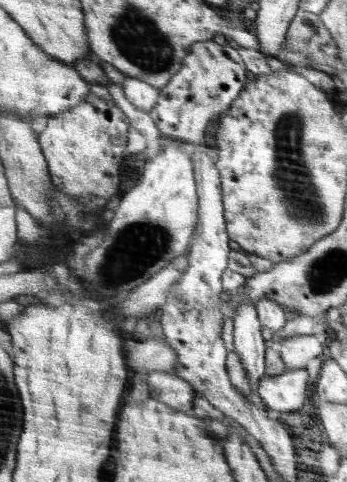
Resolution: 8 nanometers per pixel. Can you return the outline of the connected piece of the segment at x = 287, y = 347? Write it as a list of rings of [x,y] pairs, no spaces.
[[[297,335],[283,339],[279,345],[282,358],[287,363],[288,371],[307,368],[309,361],[330,352],[329,344],[317,335]]]

